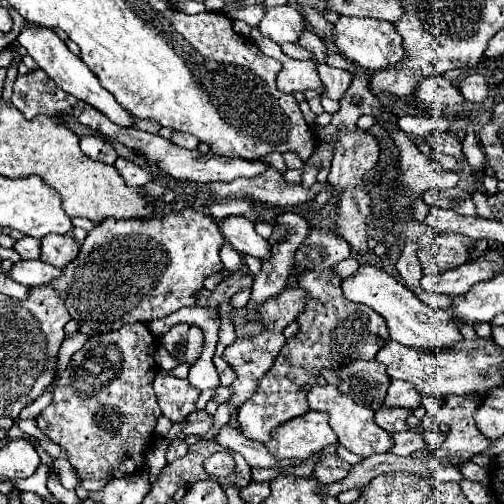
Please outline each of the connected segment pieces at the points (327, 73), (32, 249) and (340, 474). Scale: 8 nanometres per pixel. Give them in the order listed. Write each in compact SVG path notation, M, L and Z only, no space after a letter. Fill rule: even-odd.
M318 65L318 73L320 73L320 79L322 79L324 87L326 87L324 95L330 97L330 99L340 101L342 95L346 93L346 89L352 83L350 71L336 69L336 67L330 67L330 65Z
M22 237L12 247L22 259L38 259L40 255L40 239L36 237Z
M330 455L330 457L322 457L316 467L314 467L314 477L320 483L334 483L334 481L342 481L350 471L350 465L346 461L342 461L338 455Z

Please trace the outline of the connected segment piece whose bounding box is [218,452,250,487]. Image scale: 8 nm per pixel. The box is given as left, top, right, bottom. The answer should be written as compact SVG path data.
M236 452L230 454L234 457L234 471L232 471L232 475L228 475L224 479L218 479L218 481L220 483L234 483L238 487L246 487L250 483L250 465L246 465L242 455L238 455Z

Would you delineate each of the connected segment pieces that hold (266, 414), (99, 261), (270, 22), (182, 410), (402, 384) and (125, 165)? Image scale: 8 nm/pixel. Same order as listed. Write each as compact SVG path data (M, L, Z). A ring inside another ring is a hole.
M332 269L306 271L300 275L300 287L306 291L304 311L298 313L298 333L286 341L272 369L258 379L258 389L238 413L242 433L254 441L270 441L272 429L288 419L304 415L310 407L306 393L316 383L322 369L338 369L350 361L370 361L390 341L386 321L362 303L352 303L342 295L342 277Z
M182 209L154 219L106 219L88 233L78 257L64 267L64 275L54 279L50 287L64 299L70 317L80 323L80 331L92 337L124 323L162 319L180 307L194 305L194 293L202 289L204 279L224 269L218 255L222 245L224 237L216 221L194 209Z
M292 5L284 7L268 7L264 19L260 21L260 33L274 43L296 43L302 35L302 29L306 29L306 21L298 9Z
M158 371L154 379L154 393L164 417L172 423L180 423L188 413L194 411L200 391L196 391L188 379L168 377L166 371Z
M392 381L392 385L388 387L388 395L382 407L406 407L406 409L414 409L420 405L422 395L406 381Z
M118 157L114 167L120 171L120 175L126 179L126 185L130 185L130 187L142 187L142 185L146 185L146 183L150 183L154 179L154 177L150 177L148 169L142 169L140 165L136 165L130 159Z

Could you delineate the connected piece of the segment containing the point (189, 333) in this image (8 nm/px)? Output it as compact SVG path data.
M176 323L164 337L162 345L178 363L194 365L196 359L202 355L204 347L204 333L196 325Z

